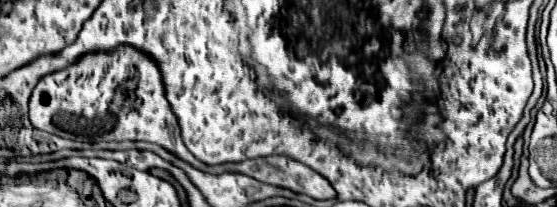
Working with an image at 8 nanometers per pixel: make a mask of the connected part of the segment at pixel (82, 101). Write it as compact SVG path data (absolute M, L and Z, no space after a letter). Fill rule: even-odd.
M119 48L119 52L111 54L91 54L81 56L75 64L67 66L65 70L59 70L55 74L43 76L39 84L35 86L31 100L29 100L29 120L35 128L69 138L79 142L99 142L99 140L143 140L163 146L165 150L173 152L177 158L189 162L193 168L199 168L207 174L223 174L223 172L237 172L251 176L255 180L267 182L267 174L271 170L309 170L305 164L299 164L295 160L287 160L287 156L269 156L269 158L255 158L245 160L239 164L221 164L221 166L203 166L183 144L179 136L179 124L175 124L175 114L171 108L167 108L167 98L163 96L163 82L159 76L159 70L151 64L143 52L135 52L135 48ZM135 80L137 88L135 94L129 94L125 98L123 108L117 114L111 114L111 102L115 96L115 90L119 90L125 82Z

